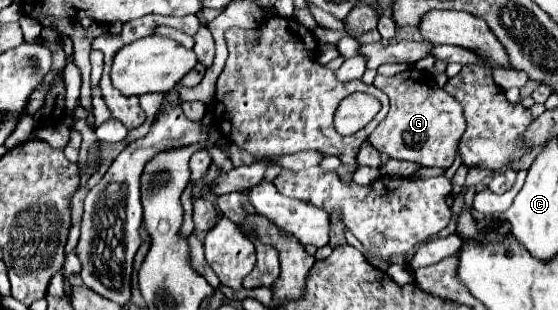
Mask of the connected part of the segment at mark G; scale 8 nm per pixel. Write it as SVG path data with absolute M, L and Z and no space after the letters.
M408 69L394 77L376 75L374 87L382 89L390 97L388 117L372 131L368 141L392 159L404 159L422 167L448 169L458 153L458 141L466 129L462 105L448 95L428 71Z

